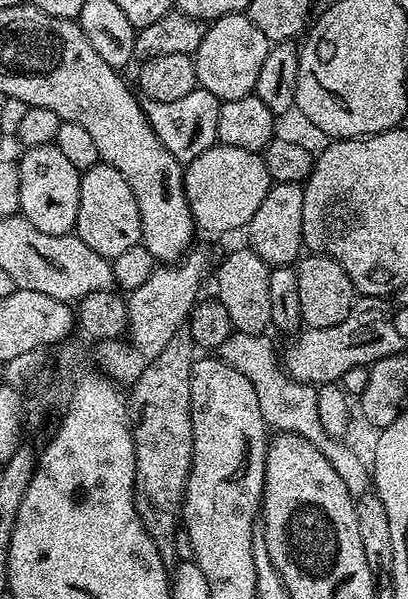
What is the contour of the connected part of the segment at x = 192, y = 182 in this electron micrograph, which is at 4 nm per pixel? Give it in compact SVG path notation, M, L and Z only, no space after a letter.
M222 144L209 147L201 156L186 163L183 183L196 227L211 234L242 231L253 220L253 212L261 208L261 200L265 200L273 185L259 154Z

